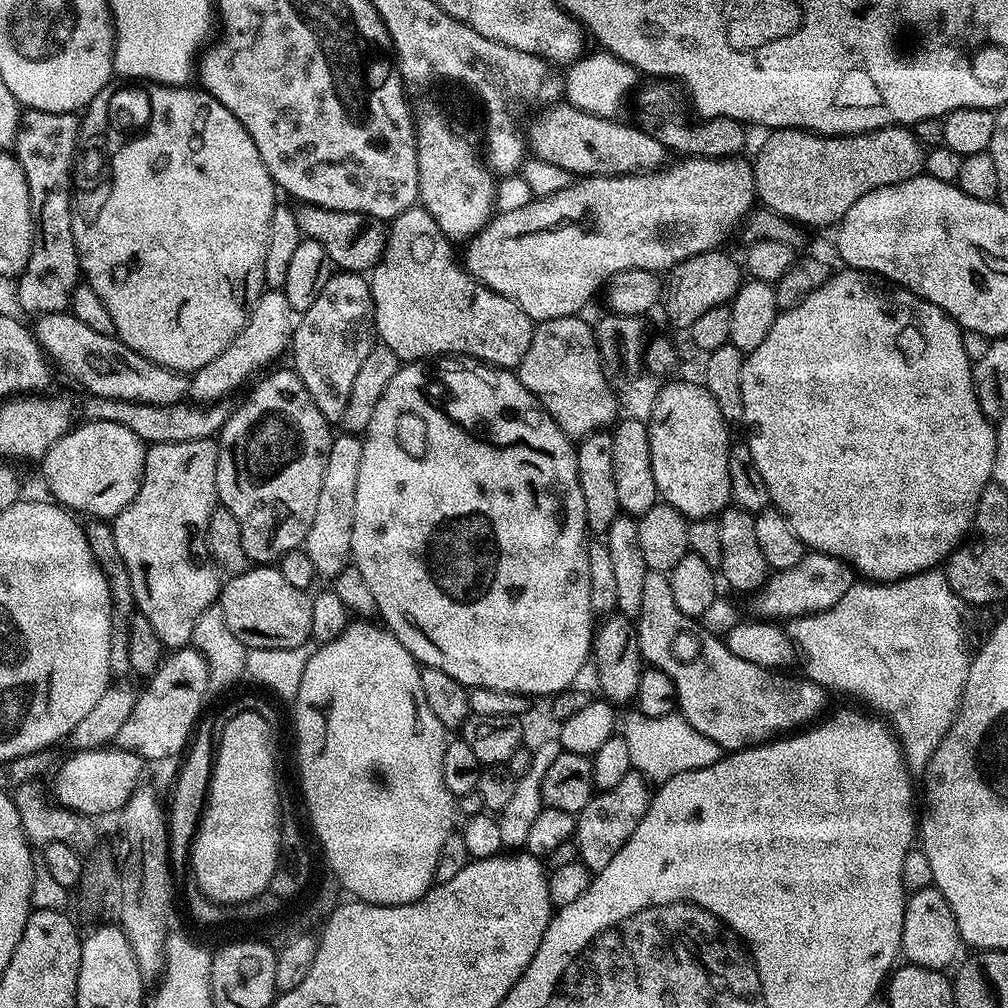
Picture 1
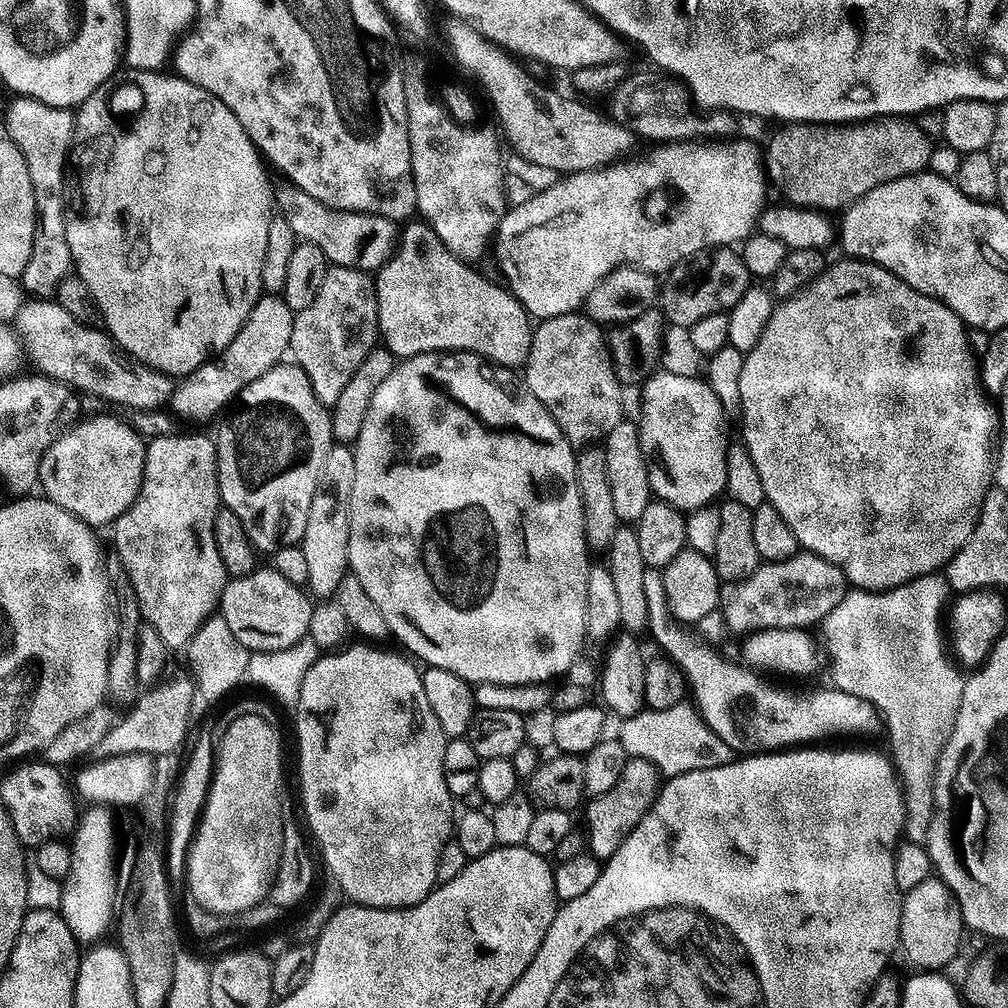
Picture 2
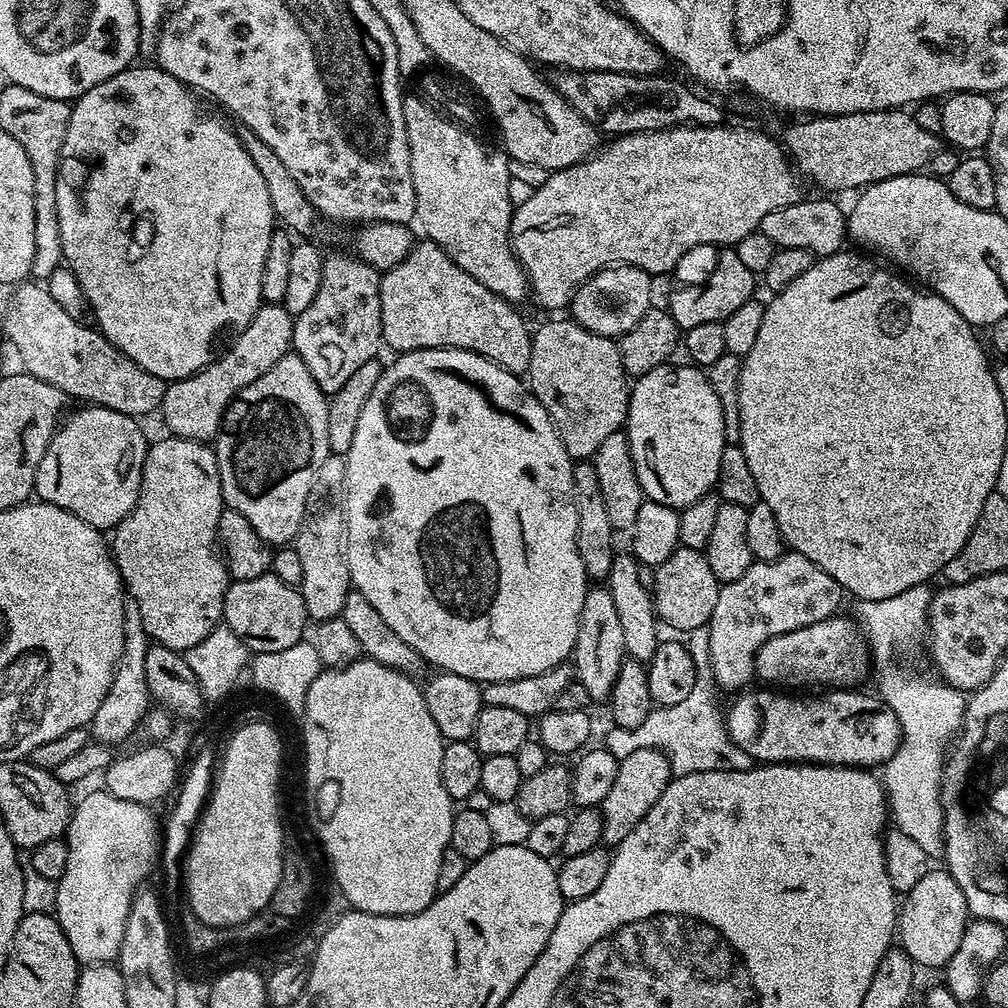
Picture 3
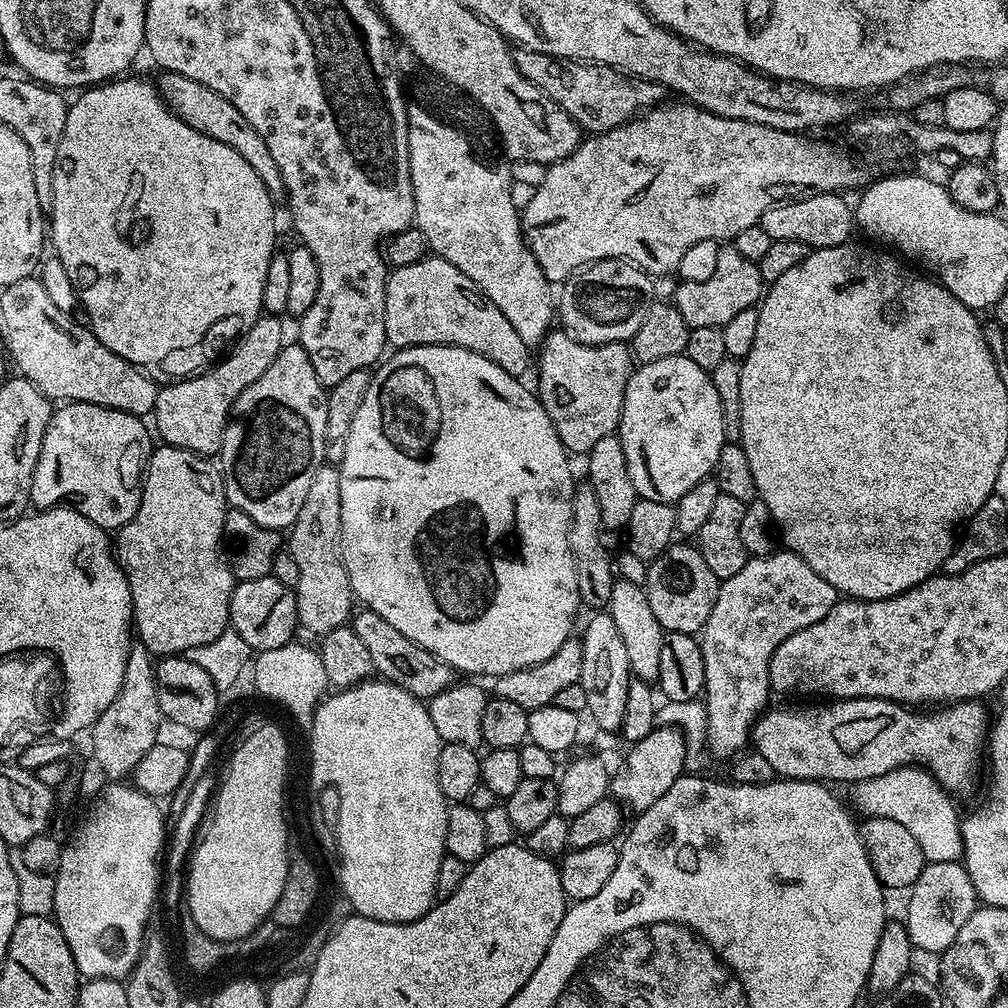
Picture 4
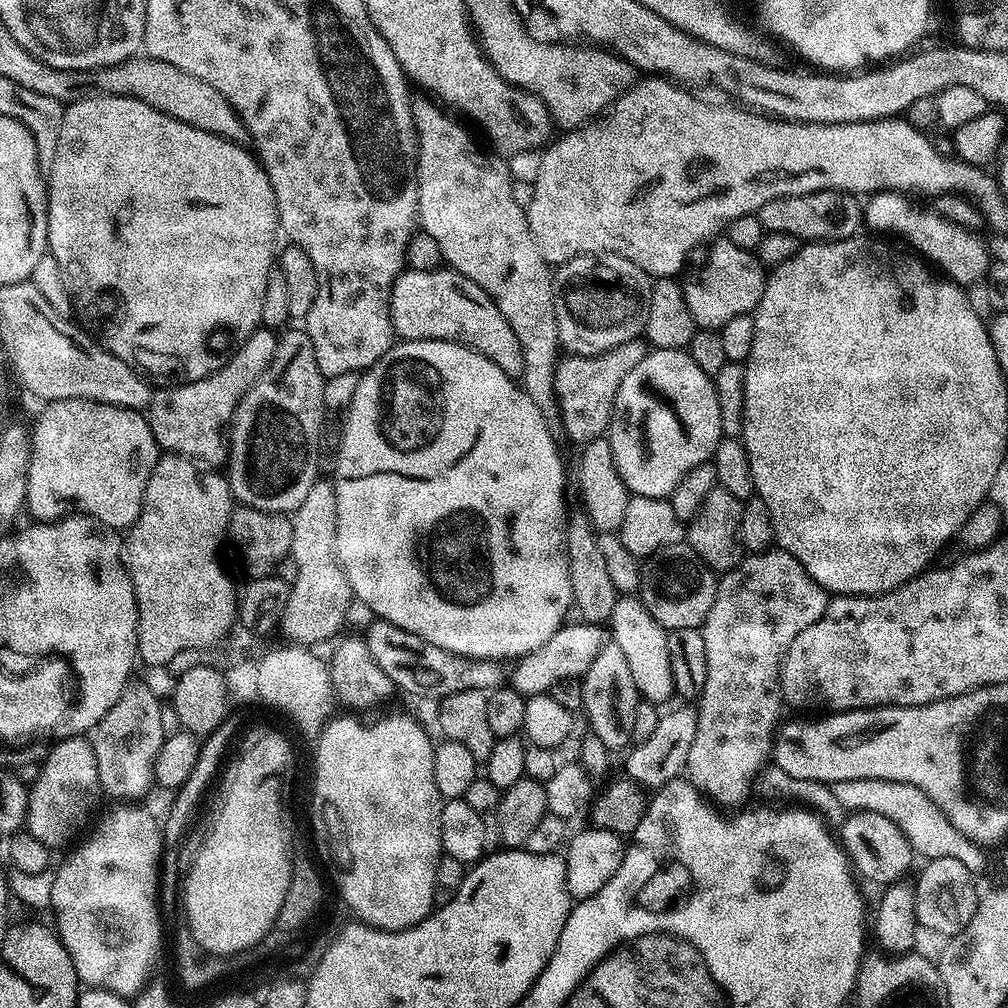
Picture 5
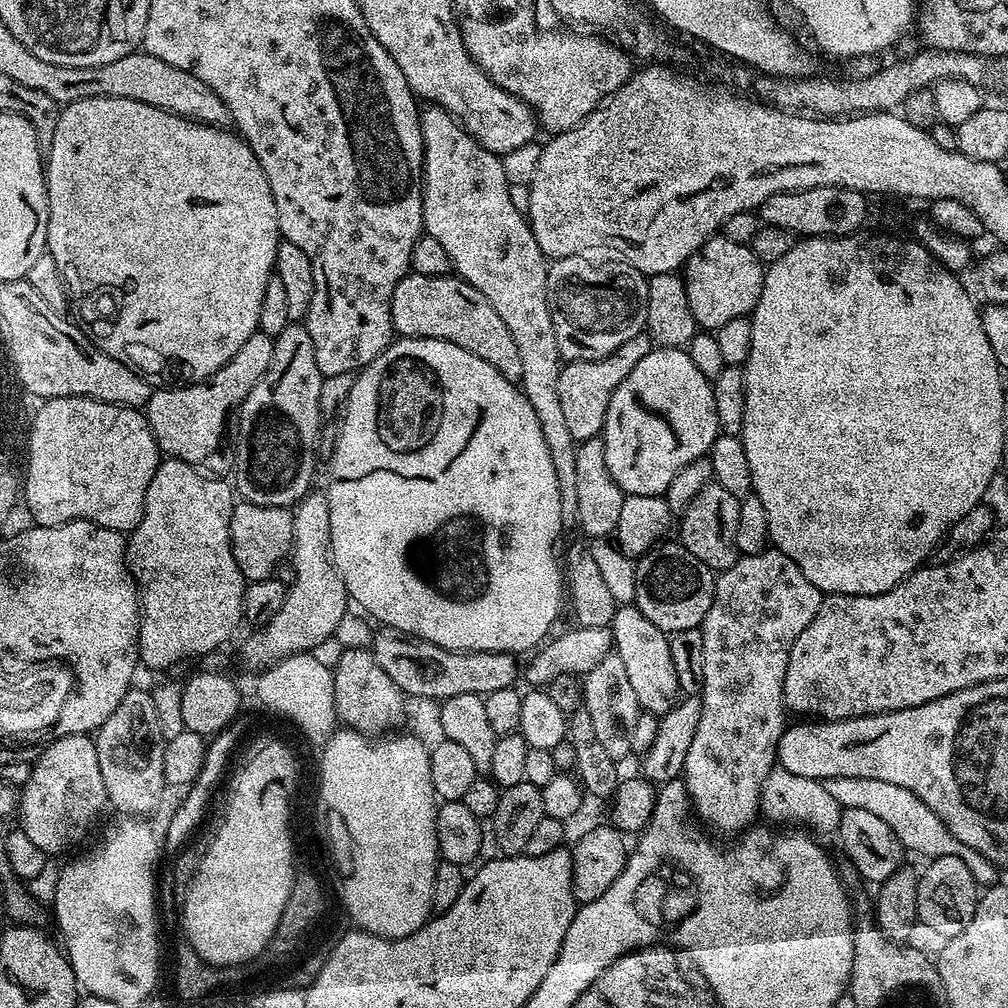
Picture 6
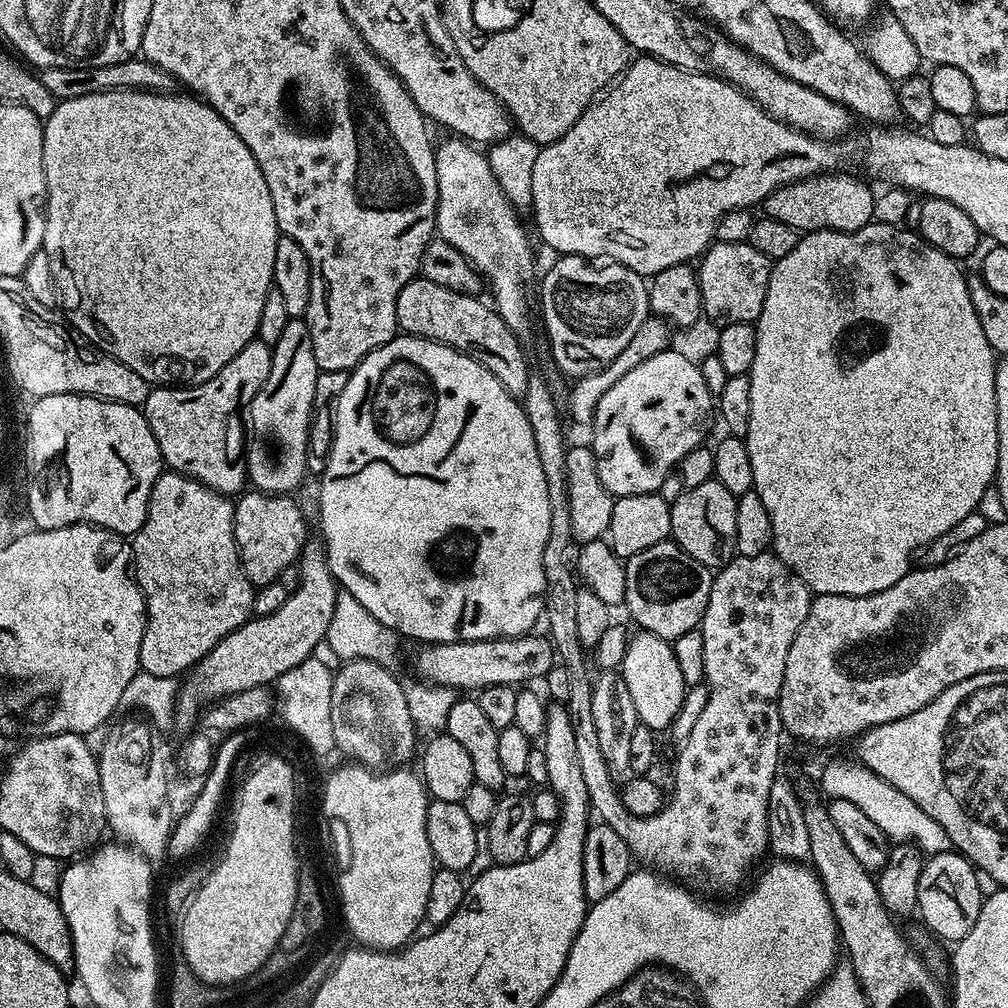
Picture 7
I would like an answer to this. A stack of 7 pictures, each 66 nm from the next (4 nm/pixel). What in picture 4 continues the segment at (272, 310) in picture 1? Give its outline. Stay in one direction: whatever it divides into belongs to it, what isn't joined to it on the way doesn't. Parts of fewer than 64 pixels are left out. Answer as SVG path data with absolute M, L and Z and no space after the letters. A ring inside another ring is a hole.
M276 314L261 315L260 319L251 321L249 328L252 329L237 342L236 349L221 364L214 365L209 372L204 372L201 376L192 376L189 380L180 380L177 384L166 385L165 388L163 385L157 391L156 406L150 413L151 419L156 419L155 435L157 437L160 435L159 439L163 443L197 452L199 456L205 458L215 457L220 450L224 428L228 425L232 414L233 402L238 398L238 394L242 394L242 390L246 390L246 386L250 386L250 382L258 382L258 378L262 378L262 374L266 374L270 362L274 362L274 358L278 358L280 349L286 343L284 328L280 325L280 320L281 317Z

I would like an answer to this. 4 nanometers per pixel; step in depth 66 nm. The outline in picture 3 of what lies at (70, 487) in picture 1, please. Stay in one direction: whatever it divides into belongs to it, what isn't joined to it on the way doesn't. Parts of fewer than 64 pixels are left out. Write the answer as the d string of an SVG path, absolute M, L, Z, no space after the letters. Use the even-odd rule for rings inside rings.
M84 406L68 421L57 427L52 440L46 446L41 464L37 468L35 495L45 504L53 504L101 530L115 529L134 510L142 486L144 459L150 447L150 440L144 437L137 417L127 416L118 410L99 406Z

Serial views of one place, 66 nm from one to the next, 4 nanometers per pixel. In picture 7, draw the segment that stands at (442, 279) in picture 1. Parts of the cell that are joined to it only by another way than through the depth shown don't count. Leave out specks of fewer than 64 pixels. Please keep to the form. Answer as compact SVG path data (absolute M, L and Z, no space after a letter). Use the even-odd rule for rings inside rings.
M423 278L411 280L398 294L398 310L396 323L401 333L409 336L420 336L424 340L436 340L440 344L450 346L459 352L465 352L474 358L512 396L523 398L528 392L528 360L524 357L521 337L515 336L502 322L495 307L491 303L483 304L476 296L467 296L454 290L446 290L446 286L438 286L434 282Z

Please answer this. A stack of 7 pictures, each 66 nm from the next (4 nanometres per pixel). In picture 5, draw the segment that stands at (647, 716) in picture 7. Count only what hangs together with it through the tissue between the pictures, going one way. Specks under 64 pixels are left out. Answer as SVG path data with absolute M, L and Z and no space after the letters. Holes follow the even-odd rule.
M617 595L616 601L614 602L614 610L610 614L607 623L612 627L612 632L610 628L611 639L622 649L622 655L625 656L626 663L630 665L630 675L634 677L634 686L636 687L637 693L639 693L647 703L657 706L663 705L663 700L673 699L670 654L666 650L668 632L652 617L650 610L646 610L646 606L640 601L639 595Z

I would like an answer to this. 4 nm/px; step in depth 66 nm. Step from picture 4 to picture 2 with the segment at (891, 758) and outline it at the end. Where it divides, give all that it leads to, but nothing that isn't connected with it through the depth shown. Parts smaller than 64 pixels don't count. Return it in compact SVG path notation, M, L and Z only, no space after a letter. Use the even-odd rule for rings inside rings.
M663 594L657 595L655 598L649 599L648 602L648 628L652 636L661 644L663 655L667 656L669 660L674 661L678 667L684 672L684 678L688 682L688 687L690 689L691 695L696 695L694 697L694 703L696 709L700 711L700 716L703 717L704 721L710 730L714 730L714 734L718 734L718 738L722 738L722 742L726 742L726 746L730 746L733 753L736 754L763 754L765 752L778 752L781 750L792 750L797 746L812 746L817 742L828 742L831 736L868 736L876 727L881 727L882 717L879 712L877 712L876 707L872 705L869 700L863 700L858 698L852 692L839 692L835 686L827 686L821 692L795 692L792 688L775 688L771 684L773 681L771 679L765 678L759 672L753 672L751 668L745 666L743 663L737 662L737 664L731 664L728 660L723 660L714 649L708 644L699 644L694 637L691 636L689 629L687 627L681 626L677 621L670 618L670 613L668 611L668 603Z

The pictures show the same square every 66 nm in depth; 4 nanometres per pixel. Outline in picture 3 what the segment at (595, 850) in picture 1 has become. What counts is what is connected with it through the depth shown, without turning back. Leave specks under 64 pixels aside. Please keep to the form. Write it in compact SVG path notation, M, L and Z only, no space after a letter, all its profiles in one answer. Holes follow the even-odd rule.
M639 748L634 754L626 754L618 766L618 774L614 777L614 786L610 794L598 806L602 818L601 841L605 845L615 846L624 841L626 834L646 818L650 806L662 798L662 790L673 780L672 767L666 757L656 748Z

